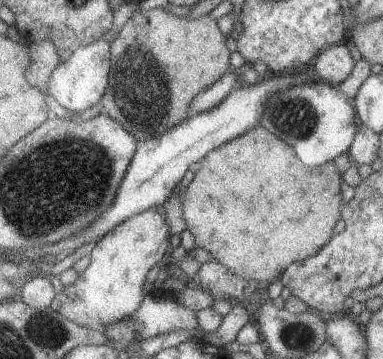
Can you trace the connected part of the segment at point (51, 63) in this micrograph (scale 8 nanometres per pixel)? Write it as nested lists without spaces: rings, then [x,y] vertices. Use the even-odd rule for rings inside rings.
[[[50,40],[41,41],[39,44],[29,43],[28,48],[31,64],[24,73],[26,81],[45,94],[47,80],[49,80],[51,72],[55,70],[61,60]]]

